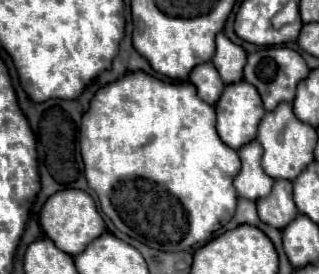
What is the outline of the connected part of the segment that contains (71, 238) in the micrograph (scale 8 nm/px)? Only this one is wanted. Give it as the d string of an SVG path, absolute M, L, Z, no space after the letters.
M64 189L54 193L40 211L40 225L46 237L52 239L54 245L68 255L82 253L88 243L92 243L98 235L104 233L104 219L100 217L94 199L86 191L78 189Z

